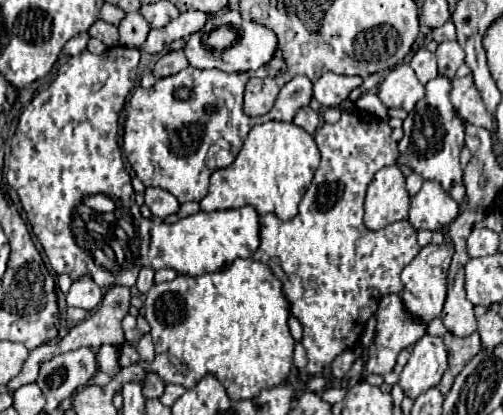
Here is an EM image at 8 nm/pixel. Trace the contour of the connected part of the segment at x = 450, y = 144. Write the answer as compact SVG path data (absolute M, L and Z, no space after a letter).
M437 76L435 80L429 80L425 86L427 94L415 104L415 110L407 114L403 120L403 138L399 140L399 162L403 166L411 166L415 174L419 174L423 180L435 180L443 186L443 190L451 190L453 184L463 182L463 168L459 162L459 154L463 148L463 120L455 116L451 100L449 100L449 90L451 90L451 80Z

